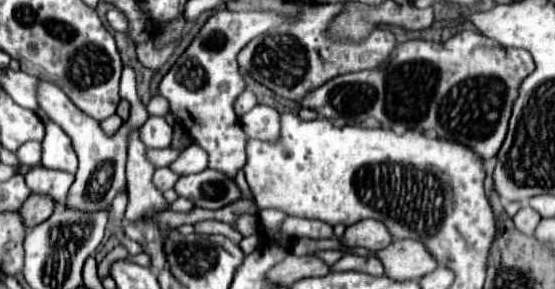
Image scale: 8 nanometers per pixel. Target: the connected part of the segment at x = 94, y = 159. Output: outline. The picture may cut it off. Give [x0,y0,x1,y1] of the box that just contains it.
[39,82,149,212]

